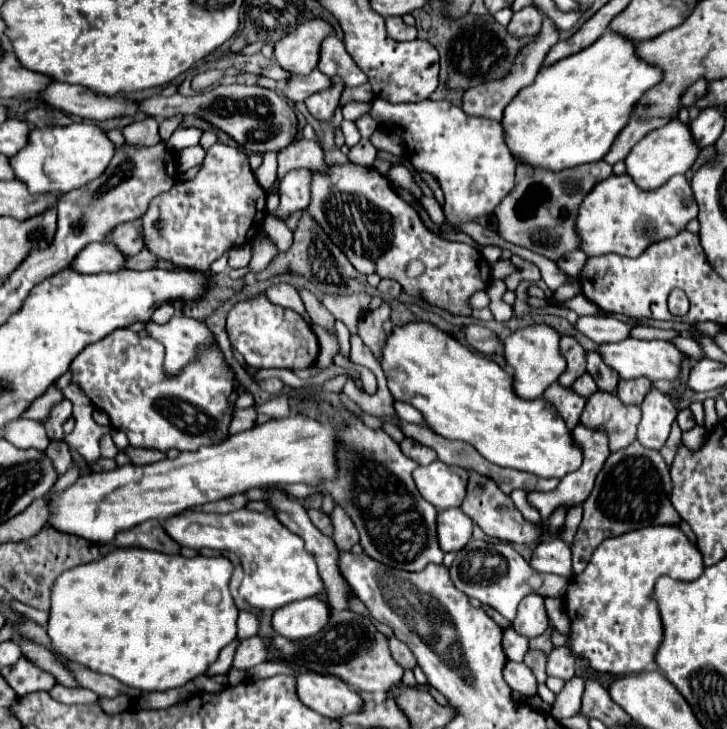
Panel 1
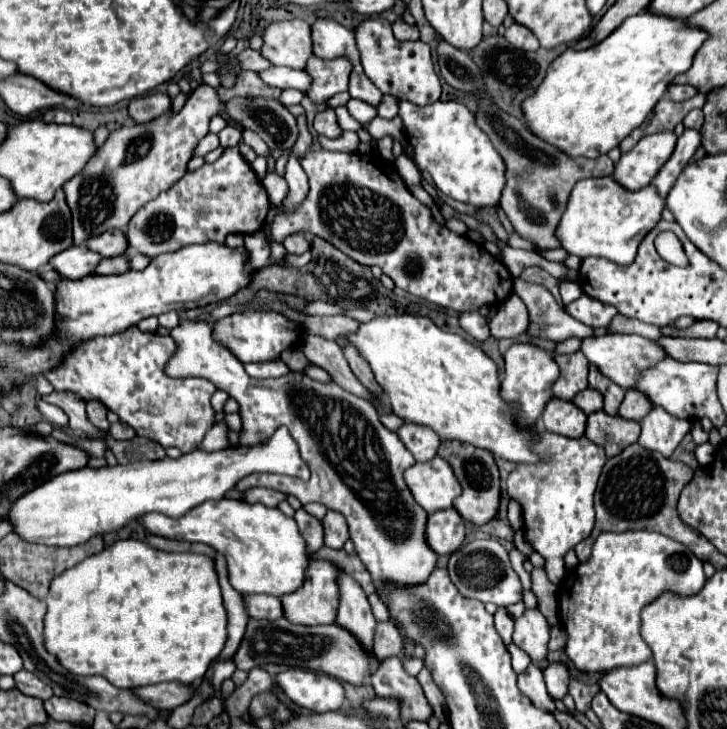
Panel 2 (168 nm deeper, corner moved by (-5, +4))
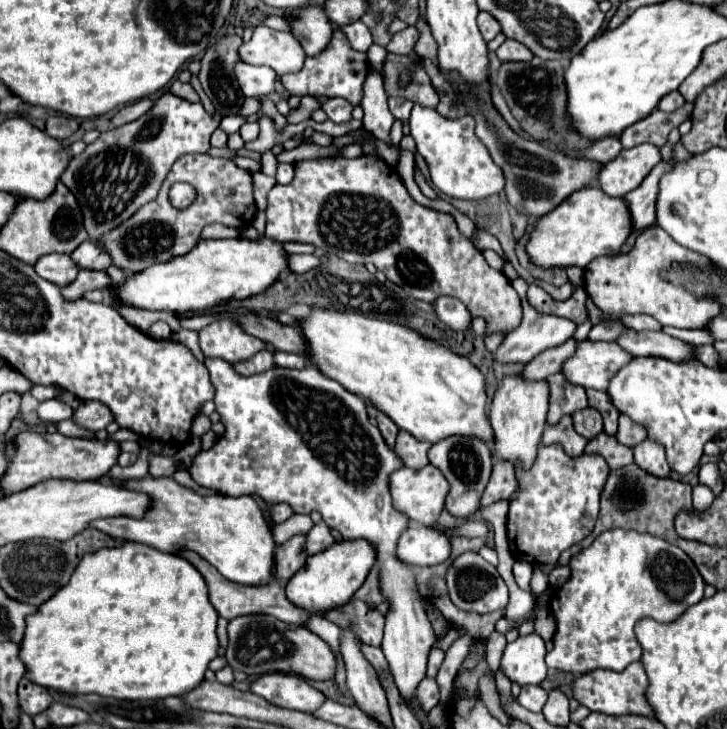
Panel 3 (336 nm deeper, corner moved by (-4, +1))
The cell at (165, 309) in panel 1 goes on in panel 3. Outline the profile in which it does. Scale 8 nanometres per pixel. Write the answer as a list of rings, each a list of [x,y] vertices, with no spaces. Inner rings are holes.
[[[155,322],[147,330],[147,336],[155,338],[155,340],[169,340],[171,338],[171,328],[169,328],[167,322]]]

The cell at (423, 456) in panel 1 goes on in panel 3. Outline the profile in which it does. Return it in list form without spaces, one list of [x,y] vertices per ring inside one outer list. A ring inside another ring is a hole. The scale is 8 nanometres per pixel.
[[[401,430],[397,436],[397,444],[395,444],[395,454],[403,460],[403,464],[407,468],[423,468],[429,464],[427,460],[427,452],[429,452],[431,444],[413,438],[409,432]]]

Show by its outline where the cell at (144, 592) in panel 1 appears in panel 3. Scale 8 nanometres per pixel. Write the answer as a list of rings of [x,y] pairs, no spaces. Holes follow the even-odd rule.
[[[125,542],[119,548],[99,550],[97,554],[87,554],[81,560],[81,566],[77,566],[77,570],[73,572],[73,578],[69,580],[69,584],[63,586],[55,596],[51,596],[45,604],[41,604],[35,614],[31,614],[27,618],[27,628],[25,628],[21,646],[19,646],[19,658],[27,668],[25,676],[29,682],[43,686],[43,688],[51,688],[61,694],[69,694],[69,696],[99,694],[99,696],[109,696],[109,698],[117,698],[117,700],[159,700],[159,698],[167,698],[167,696],[181,696],[201,684],[209,662],[217,656],[217,648],[219,648],[217,634],[215,634],[217,618],[219,616],[207,598],[205,580],[201,578],[201,574],[197,574],[195,566],[191,566],[181,556],[161,552],[161,550],[155,550],[145,544]]]

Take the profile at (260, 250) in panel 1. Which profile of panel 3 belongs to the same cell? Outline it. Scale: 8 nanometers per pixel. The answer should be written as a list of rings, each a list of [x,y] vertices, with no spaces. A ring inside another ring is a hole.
[[[363,154],[363,156],[353,158],[353,160],[323,158],[323,160],[303,160],[303,162],[295,164],[295,178],[293,178],[293,182],[287,184],[287,186],[275,184],[275,186],[269,190],[269,194],[267,194],[267,232],[265,232],[265,234],[267,234],[271,240],[277,240],[277,242],[305,242],[305,244],[313,244],[313,246],[317,246],[317,248],[329,252],[329,254],[335,254],[335,256],[339,256],[339,258],[345,258],[345,260],[351,262],[351,264],[367,264],[367,262],[371,262],[371,264],[377,266],[377,270],[383,270],[385,276],[387,276],[391,282],[395,282],[397,286],[401,286],[409,296],[413,296],[413,298],[417,298],[417,300],[433,302],[433,300],[439,298],[439,296],[457,296],[457,298],[467,306],[467,310],[469,310],[473,316],[481,316],[481,318],[487,322],[487,336],[491,336],[491,334],[495,334],[495,332],[499,332],[499,334],[509,334],[511,330],[515,330],[515,328],[521,324],[521,300],[519,300],[517,292],[513,290],[511,282],[507,280],[507,276],[501,274],[501,272],[497,272],[497,270],[493,270],[493,268],[485,262],[481,250],[477,250],[477,248],[471,244],[471,240],[465,238],[465,236],[459,232],[459,228],[457,228],[453,216],[443,214],[443,212],[435,212],[435,210],[431,210],[431,208],[425,208],[425,206],[417,204],[417,202],[409,196],[407,188],[403,186],[403,182],[401,182],[397,170],[395,170],[393,166],[389,166],[385,160],[381,160],[377,154],[369,154],[369,156]]]

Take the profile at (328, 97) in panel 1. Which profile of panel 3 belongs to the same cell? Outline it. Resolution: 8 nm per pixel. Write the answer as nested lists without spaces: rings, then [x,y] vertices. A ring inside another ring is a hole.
[[[333,30],[333,36],[329,40],[329,46],[313,56],[305,60],[303,70],[299,70],[297,74],[285,74],[281,76],[281,82],[285,84],[285,88],[293,94],[293,96],[329,96],[329,98],[345,98],[347,102],[351,102],[353,106],[361,104],[361,96],[363,96],[363,82],[367,78],[367,52],[357,52],[351,48],[347,36],[341,30]]]

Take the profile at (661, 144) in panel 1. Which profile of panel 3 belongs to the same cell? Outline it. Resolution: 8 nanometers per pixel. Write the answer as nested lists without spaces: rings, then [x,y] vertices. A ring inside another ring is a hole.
[[[641,144],[629,150],[621,150],[621,154],[603,164],[599,172],[601,190],[607,196],[625,196],[627,192],[635,190],[643,178],[651,172],[655,164],[661,162],[661,154],[657,146]]]

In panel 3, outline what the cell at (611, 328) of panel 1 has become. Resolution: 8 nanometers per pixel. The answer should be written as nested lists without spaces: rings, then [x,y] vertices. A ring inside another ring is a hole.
[[[517,278],[511,282],[513,288],[517,290],[517,294],[521,296],[523,302],[523,320],[521,326],[517,330],[513,330],[513,334],[507,334],[505,340],[501,342],[501,346],[495,350],[493,360],[499,364],[527,364],[531,362],[539,352],[559,346],[565,340],[569,340],[575,332],[575,324],[567,318],[559,318],[559,316],[547,316],[547,314],[537,314],[537,310],[533,310],[531,306],[525,306],[525,290],[527,290],[527,282],[523,278]]]

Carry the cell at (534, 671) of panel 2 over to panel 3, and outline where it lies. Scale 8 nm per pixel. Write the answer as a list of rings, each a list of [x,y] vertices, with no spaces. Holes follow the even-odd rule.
[[[525,686],[525,688],[521,688],[517,702],[531,712],[541,712],[547,702],[547,692],[541,686]]]

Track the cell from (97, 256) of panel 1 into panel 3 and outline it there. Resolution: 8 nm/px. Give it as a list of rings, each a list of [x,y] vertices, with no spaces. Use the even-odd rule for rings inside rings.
[[[47,254],[47,256],[41,256],[37,262],[35,262],[35,272],[57,284],[59,288],[61,286],[67,286],[69,282],[73,282],[73,278],[77,276],[77,266],[73,266],[73,260],[67,256],[67,254]]]

